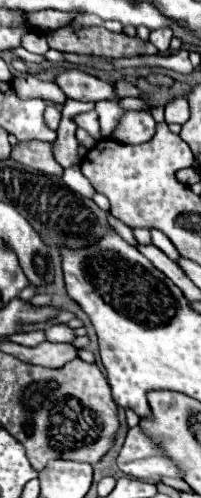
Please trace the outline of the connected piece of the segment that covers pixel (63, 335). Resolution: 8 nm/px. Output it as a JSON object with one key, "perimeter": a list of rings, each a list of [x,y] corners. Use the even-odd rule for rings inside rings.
{"perimeter":[[[54,324],[54,326],[46,328],[48,342],[72,342],[74,338],[76,338],[74,328],[70,328],[68,324]]]}

